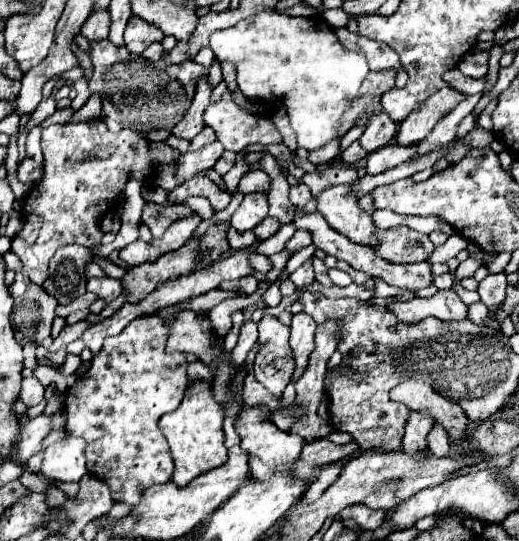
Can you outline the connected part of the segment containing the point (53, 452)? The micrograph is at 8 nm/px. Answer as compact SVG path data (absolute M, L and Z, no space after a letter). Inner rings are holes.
M62 439L44 451L42 475L48 481L80 481L86 475L84 439Z

